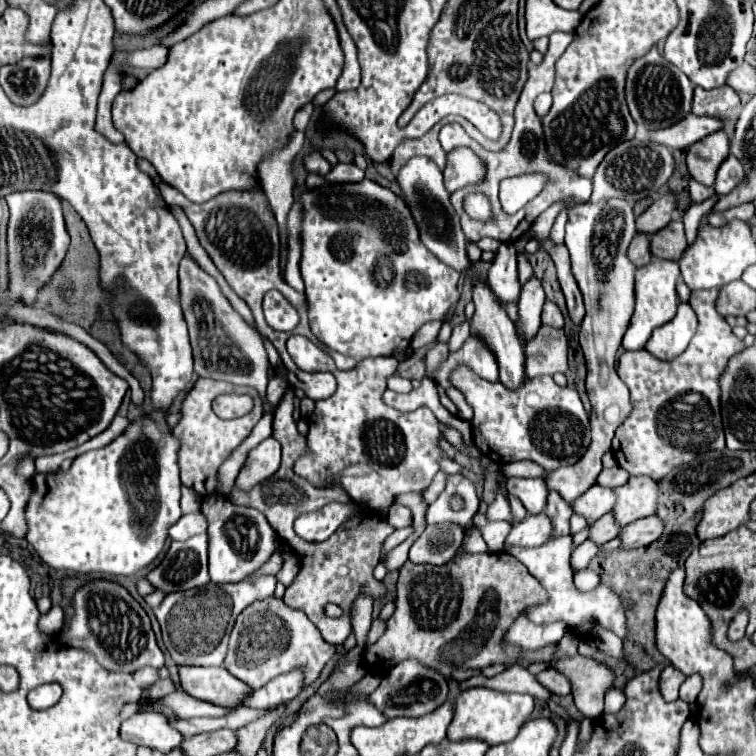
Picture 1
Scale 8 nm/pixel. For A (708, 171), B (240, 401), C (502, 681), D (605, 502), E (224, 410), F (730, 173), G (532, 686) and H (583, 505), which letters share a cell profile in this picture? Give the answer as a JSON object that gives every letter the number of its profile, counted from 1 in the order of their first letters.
{"A":1,"B":2,"C":3,"D":4,"E":2,"F":5,"G":3,"H":4}

